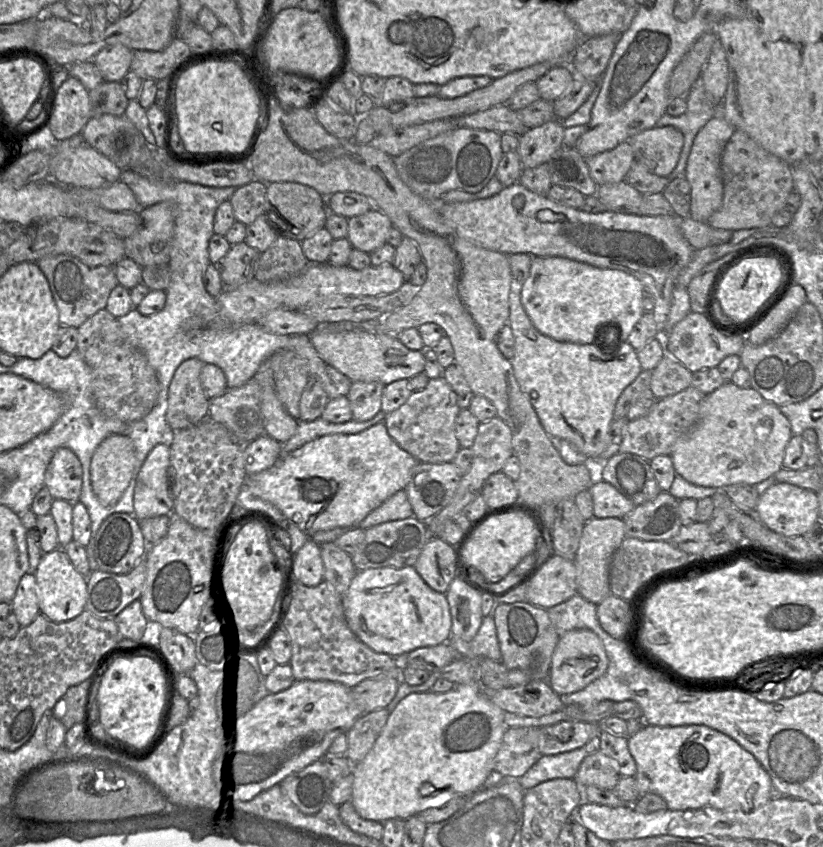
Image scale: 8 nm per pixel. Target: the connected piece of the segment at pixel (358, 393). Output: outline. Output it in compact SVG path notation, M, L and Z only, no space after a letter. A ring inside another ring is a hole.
M352 382L347 395L352 420L359 422L370 420L381 410L382 392L385 386L380 382Z

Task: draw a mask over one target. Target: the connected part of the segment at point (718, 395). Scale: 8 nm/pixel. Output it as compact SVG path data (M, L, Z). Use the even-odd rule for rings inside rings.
M725 382L722 386L716 389L714 392L705 396L700 403L700 409L698 414L698 420L691 429L681 434L676 440L672 452L671 459L676 474L682 476L685 480L691 484L704 487L713 487L717 489L725 489L728 486L746 483L749 485L756 485L763 480L772 477L782 468L783 459L785 455L785 449L789 440L792 437L791 424L789 420L782 414L779 407L774 403L765 400L759 392L753 388L740 388L732 382Z

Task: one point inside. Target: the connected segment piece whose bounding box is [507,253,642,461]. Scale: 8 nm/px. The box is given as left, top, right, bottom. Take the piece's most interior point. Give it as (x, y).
(573, 388)

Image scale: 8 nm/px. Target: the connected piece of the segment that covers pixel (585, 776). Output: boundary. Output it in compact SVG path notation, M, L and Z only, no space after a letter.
M599 750L583 759L573 779L582 788L592 785L612 791L620 777L616 762Z

